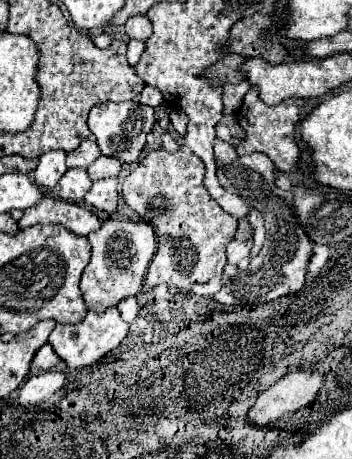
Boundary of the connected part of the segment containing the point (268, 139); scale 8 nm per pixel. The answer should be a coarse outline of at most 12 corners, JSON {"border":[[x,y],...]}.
{"border":[[250,87],[238,111],[236,153],[266,153],[280,171],[298,169],[294,99],[264,105]]}

